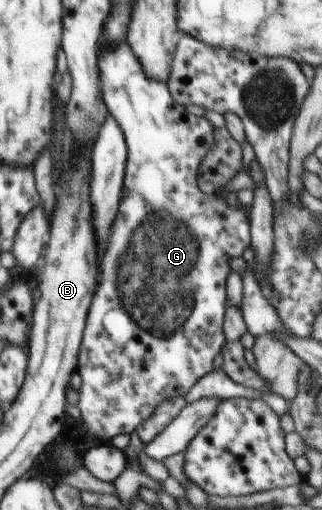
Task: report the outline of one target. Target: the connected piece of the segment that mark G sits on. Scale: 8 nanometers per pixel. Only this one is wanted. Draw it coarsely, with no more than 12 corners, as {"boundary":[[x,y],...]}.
{"boundary":[[98,50],[126,179],[78,368],[104,443],[226,343],[249,217],[197,174],[215,127]]}

